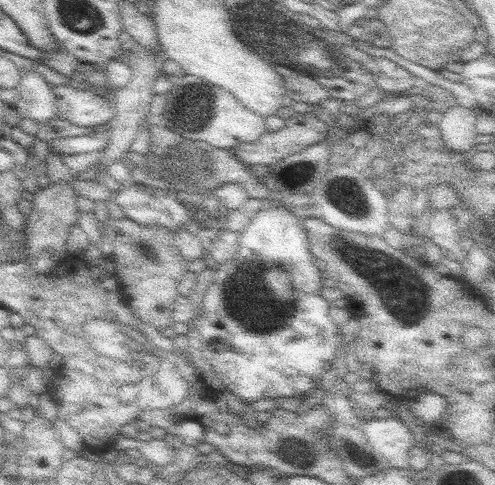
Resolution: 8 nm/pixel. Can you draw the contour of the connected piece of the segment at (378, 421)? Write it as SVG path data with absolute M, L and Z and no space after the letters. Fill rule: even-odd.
M394 416L374 418L368 425L363 426L368 443L390 462L392 468L408 469L410 450L418 442L408 424Z

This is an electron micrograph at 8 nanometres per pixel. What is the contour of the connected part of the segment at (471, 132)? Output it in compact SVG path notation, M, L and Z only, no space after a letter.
M454 103L443 115L436 117L444 147L452 153L468 153L476 146L477 114L472 108L467 109Z

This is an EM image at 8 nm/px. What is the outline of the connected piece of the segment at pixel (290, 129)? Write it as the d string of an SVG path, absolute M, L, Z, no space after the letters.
M294 113L287 119L286 126L282 130L278 132L269 130L256 142L240 144L233 149L233 154L248 167L262 165L265 169L325 140L329 132L327 125L312 114Z

